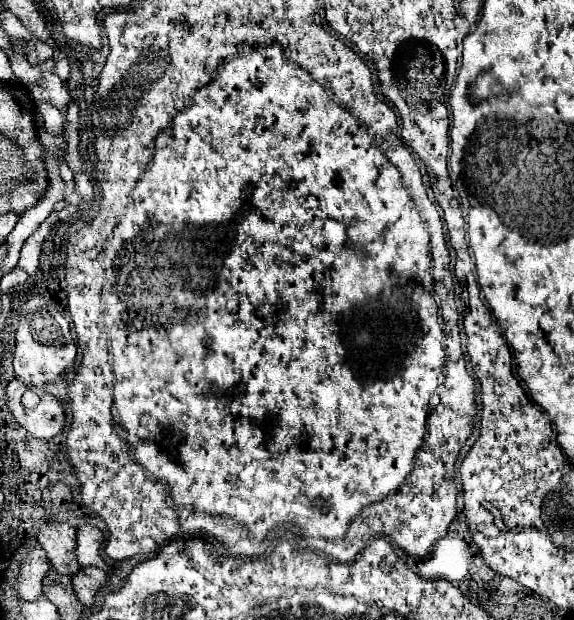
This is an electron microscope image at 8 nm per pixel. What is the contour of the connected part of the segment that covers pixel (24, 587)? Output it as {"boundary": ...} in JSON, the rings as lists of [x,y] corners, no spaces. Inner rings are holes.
{"boundary":[[[37,548],[27,554],[27,558],[21,562],[21,574],[17,580],[19,594],[29,594],[29,602],[39,600],[43,596],[41,582],[47,576],[51,564],[45,556],[43,548]]]}

